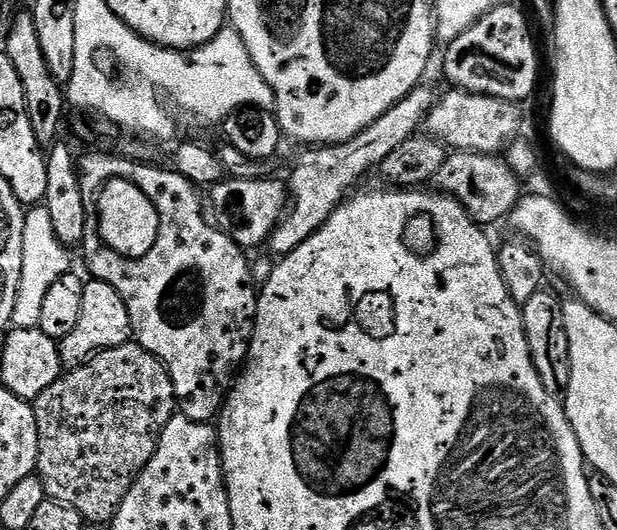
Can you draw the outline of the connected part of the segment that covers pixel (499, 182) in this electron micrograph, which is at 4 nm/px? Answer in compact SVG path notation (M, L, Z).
M450 151L431 182L436 191L452 196L477 224L488 226L506 219L523 195L522 181L500 155L488 152Z

